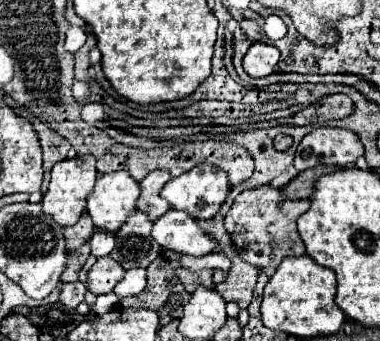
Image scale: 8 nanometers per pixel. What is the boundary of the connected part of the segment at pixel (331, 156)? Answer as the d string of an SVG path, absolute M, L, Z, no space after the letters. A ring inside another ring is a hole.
M316 127L300 141L294 155L294 167L298 171L316 165L350 167L360 155L364 155L364 147L350 129Z

